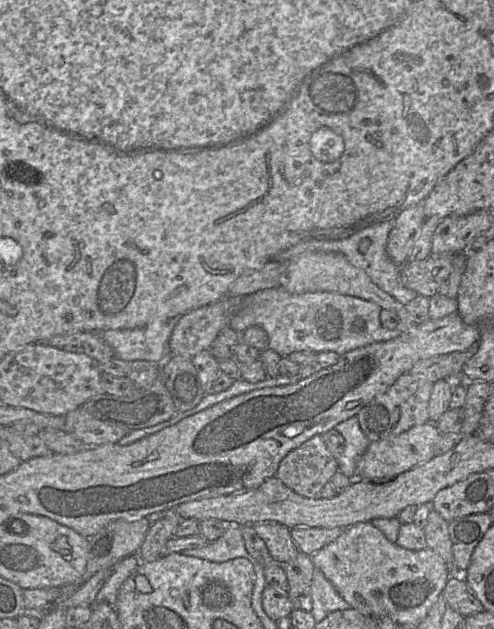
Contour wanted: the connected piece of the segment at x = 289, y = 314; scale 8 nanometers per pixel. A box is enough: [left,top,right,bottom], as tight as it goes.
[229,287,401,357]

